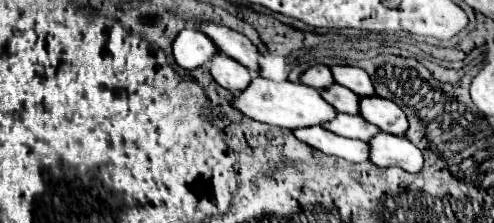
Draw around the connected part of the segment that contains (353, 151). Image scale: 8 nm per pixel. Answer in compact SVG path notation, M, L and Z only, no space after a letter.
M314 125L310 129L294 129L292 131L296 139L300 139L302 143L326 153L326 155L334 155L334 157L342 157L354 163L362 163L368 161L368 147L364 141L356 141L356 139L344 139L344 137L336 137L334 133L328 133L326 129L322 129L320 125Z

